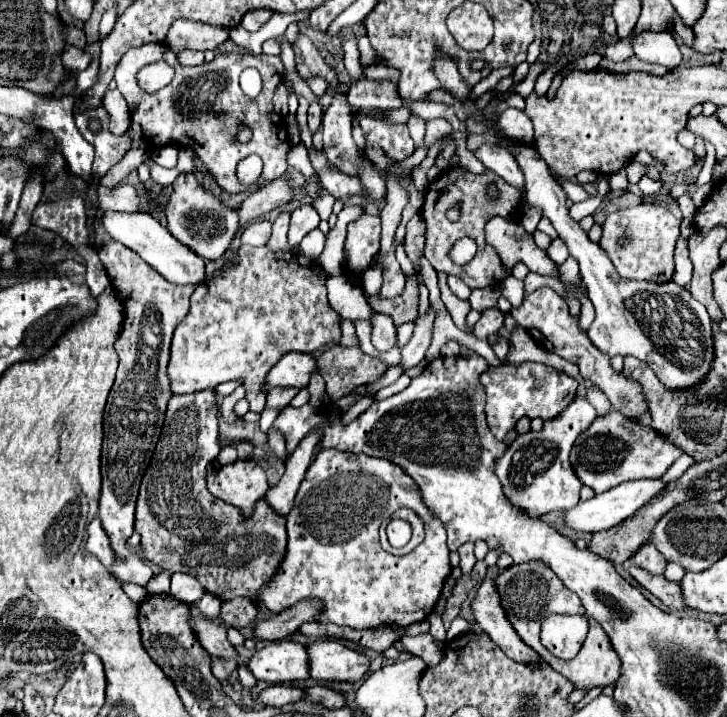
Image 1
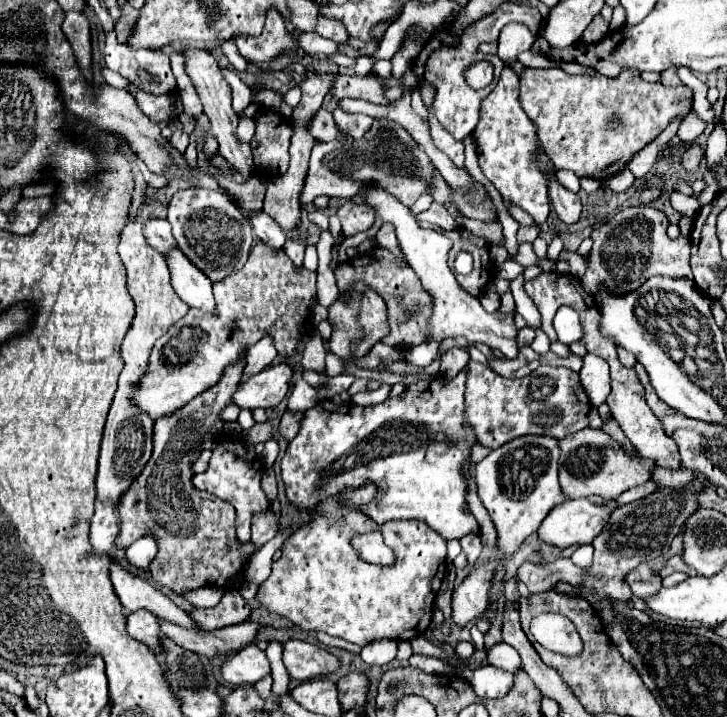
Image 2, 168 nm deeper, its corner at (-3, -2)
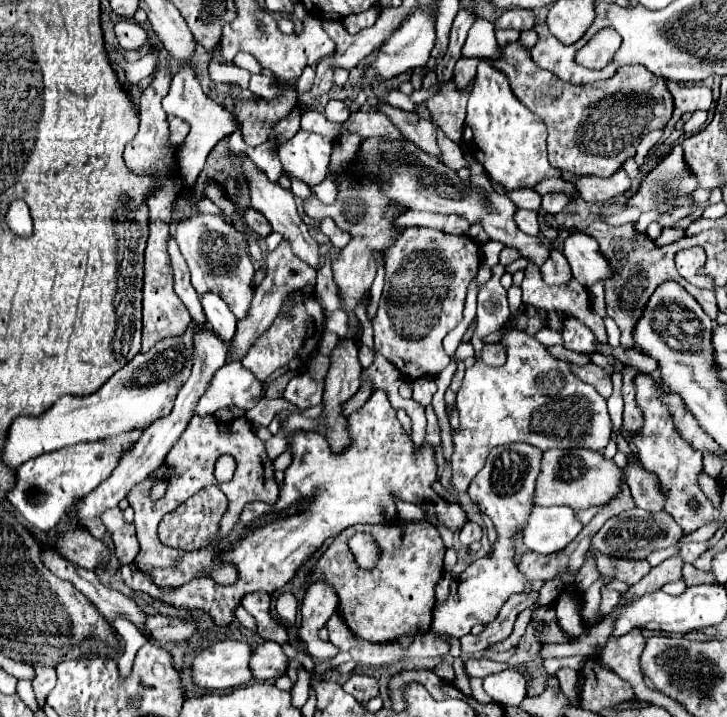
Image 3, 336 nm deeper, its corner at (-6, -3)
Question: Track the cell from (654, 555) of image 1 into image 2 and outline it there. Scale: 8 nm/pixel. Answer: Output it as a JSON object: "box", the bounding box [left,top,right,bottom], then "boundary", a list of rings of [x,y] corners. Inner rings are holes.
{"box":[661,556,697,576],"boundary":[[[673,556],[673,558],[665,564],[665,568],[661,570],[661,576],[673,574],[673,572],[685,572],[685,574],[689,574],[689,576],[695,576],[695,574],[697,574],[691,566],[687,566],[687,564],[683,562],[683,558],[681,558],[681,556]]]}

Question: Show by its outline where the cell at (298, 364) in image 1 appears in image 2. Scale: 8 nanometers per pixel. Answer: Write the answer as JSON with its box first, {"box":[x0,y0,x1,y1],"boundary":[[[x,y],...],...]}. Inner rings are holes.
{"box":[231,362,293,410],"boundary":[[[285,362],[271,364],[261,372],[253,374],[239,382],[231,402],[239,408],[255,410],[255,408],[273,408],[277,406],[291,388],[293,370]]]}

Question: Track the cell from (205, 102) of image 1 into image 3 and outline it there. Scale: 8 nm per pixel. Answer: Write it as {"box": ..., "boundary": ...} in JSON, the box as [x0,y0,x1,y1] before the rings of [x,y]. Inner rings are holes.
{"box":[278,130,334,187],"boundary":[[[300,130],[290,141],[278,147],[283,170],[314,187],[324,181],[330,165],[334,139]]]}

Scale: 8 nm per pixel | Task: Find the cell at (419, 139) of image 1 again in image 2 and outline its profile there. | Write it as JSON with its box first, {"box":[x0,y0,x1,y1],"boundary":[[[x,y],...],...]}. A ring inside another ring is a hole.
{"box":[411,89,428,120],"boundary":[[[413,89],[412,90],[412,99],[411,99],[411,106],[413,107],[414,111],[417,111],[417,113],[425,120],[428,119],[428,110],[425,106],[425,104],[423,104],[422,98],[421,98],[421,94],[419,89]]]}

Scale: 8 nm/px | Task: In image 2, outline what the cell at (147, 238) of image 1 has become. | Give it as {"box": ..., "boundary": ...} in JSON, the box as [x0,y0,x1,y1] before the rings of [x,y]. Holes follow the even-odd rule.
{"box":[167,250,219,314],"boundary":[[[171,250],[167,256],[167,266],[171,270],[171,284],[173,290],[179,294],[183,302],[187,302],[193,308],[199,308],[209,314],[219,314],[215,300],[213,300],[213,290],[211,290],[211,280],[207,280],[179,250]]]}

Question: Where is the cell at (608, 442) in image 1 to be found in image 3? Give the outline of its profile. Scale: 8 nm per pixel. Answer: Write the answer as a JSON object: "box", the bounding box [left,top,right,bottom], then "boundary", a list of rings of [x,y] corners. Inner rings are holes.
{"box":[534,449,622,509],"boundary":[[[552,449],[544,453],[542,471],[536,481],[536,495],[534,503],[548,507],[548,505],[570,505],[574,509],[586,509],[590,505],[606,505],[610,499],[618,495],[622,483],[622,469],[614,463],[614,459],[606,459],[602,451],[586,451],[572,449]]]}

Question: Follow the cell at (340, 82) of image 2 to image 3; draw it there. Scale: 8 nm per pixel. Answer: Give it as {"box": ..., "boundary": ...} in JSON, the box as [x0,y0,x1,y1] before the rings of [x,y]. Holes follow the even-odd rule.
{"box":[378,103,440,159],"boundary":[[[380,103],[378,111],[384,113],[402,131],[402,135],[406,135],[406,139],[416,143],[422,151],[426,151],[426,153],[440,159],[440,149],[436,145],[436,131],[434,131],[430,121],[424,121],[416,113],[396,109],[396,107],[388,105],[388,103]]]}

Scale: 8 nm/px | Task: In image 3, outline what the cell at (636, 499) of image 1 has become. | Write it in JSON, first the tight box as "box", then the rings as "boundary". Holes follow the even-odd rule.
{"box":[522,507,582,555],"boundary":[[[534,507],[522,535],[530,551],[550,555],[564,549],[578,533],[582,523],[572,507]]]}

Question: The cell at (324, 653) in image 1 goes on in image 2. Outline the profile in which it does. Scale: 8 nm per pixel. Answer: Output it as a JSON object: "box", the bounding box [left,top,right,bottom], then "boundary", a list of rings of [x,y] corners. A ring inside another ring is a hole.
{"box":[283,640,339,682],"boundary":[[[287,640],[283,644],[283,664],[291,678],[305,682],[313,676],[325,676],[339,668],[339,660],[325,652],[321,646],[303,642],[303,640]]]}

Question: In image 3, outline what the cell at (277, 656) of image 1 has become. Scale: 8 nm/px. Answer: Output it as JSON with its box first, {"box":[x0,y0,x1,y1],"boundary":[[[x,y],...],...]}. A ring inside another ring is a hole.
{"box":[192,641,254,689],"boundary":[[[246,641],[212,643],[192,661],[194,683],[206,689],[230,689],[254,681],[254,675],[250,675],[252,651]]]}

